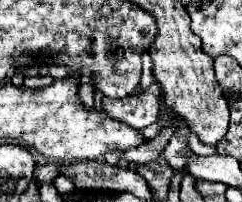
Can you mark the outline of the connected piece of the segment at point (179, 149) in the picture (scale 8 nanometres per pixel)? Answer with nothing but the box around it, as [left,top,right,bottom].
[164,125,190,171]

